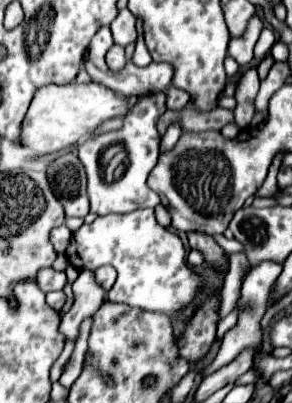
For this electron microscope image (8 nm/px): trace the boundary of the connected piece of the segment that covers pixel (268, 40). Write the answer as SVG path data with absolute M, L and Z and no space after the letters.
M261 30L261 36L257 40L257 46L255 46L255 60L263 60L267 56L267 52L271 50L275 42L275 32L273 30Z

